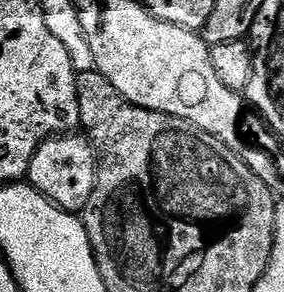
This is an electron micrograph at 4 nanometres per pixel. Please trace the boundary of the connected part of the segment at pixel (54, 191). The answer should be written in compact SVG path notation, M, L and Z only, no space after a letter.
M80 134L53 136L52 139L45 140L34 154L26 180L31 187L65 212L80 214L90 202L90 194L94 194L97 167L98 157L91 140Z

